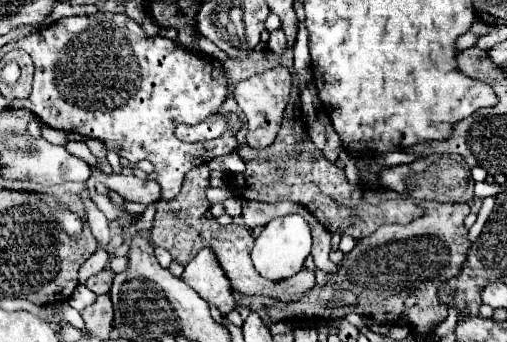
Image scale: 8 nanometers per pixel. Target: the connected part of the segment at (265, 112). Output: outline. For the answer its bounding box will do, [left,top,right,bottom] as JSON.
[233,65,292,149]

